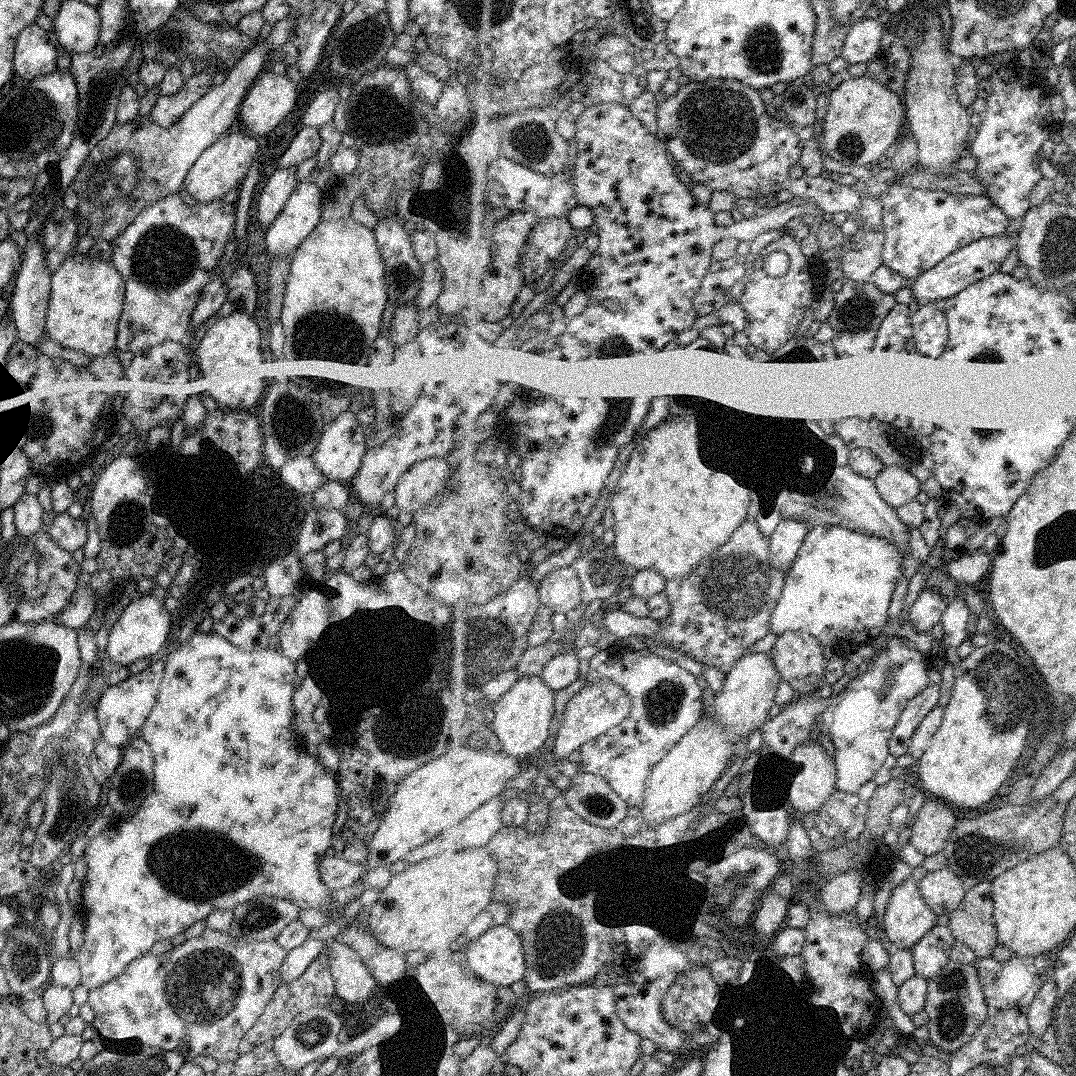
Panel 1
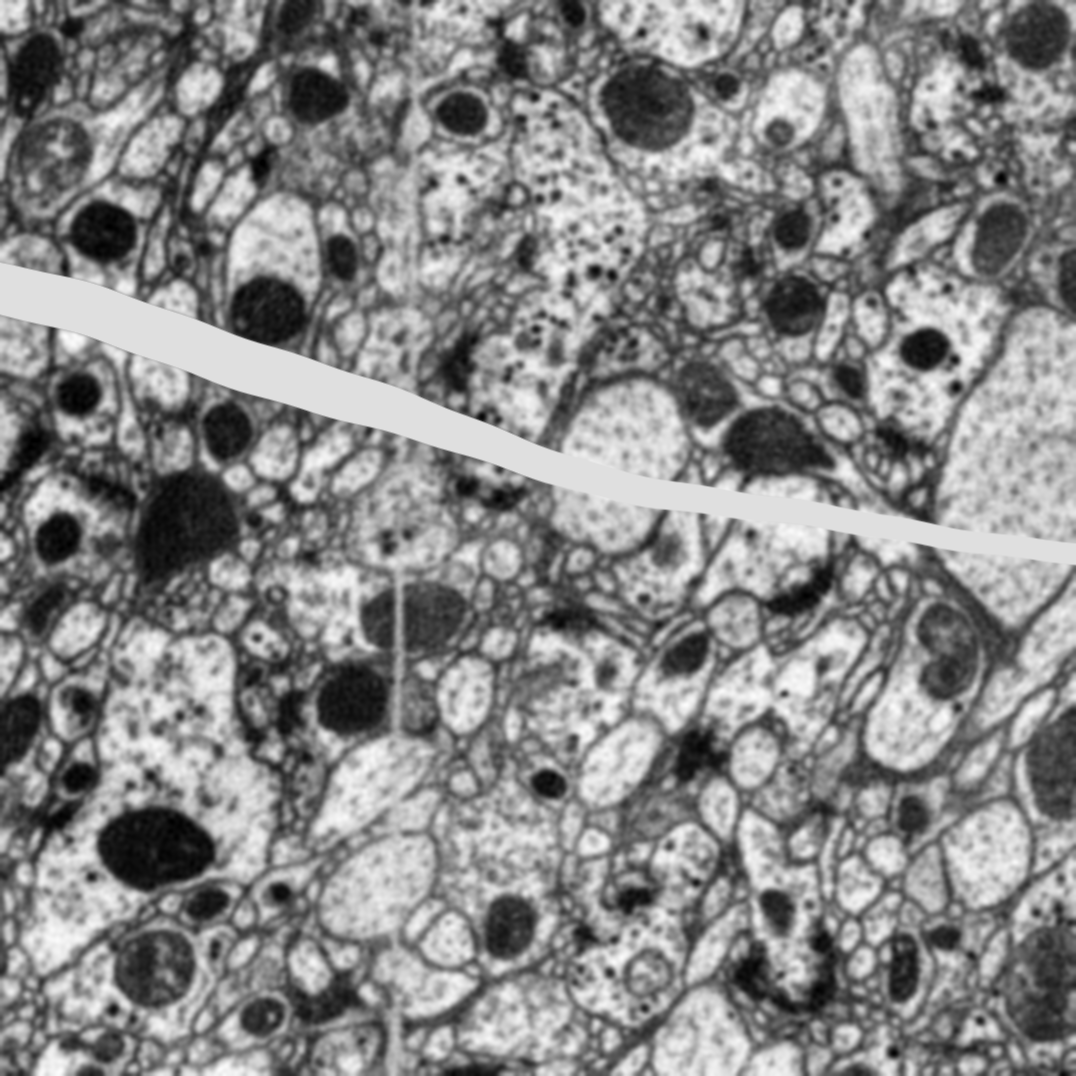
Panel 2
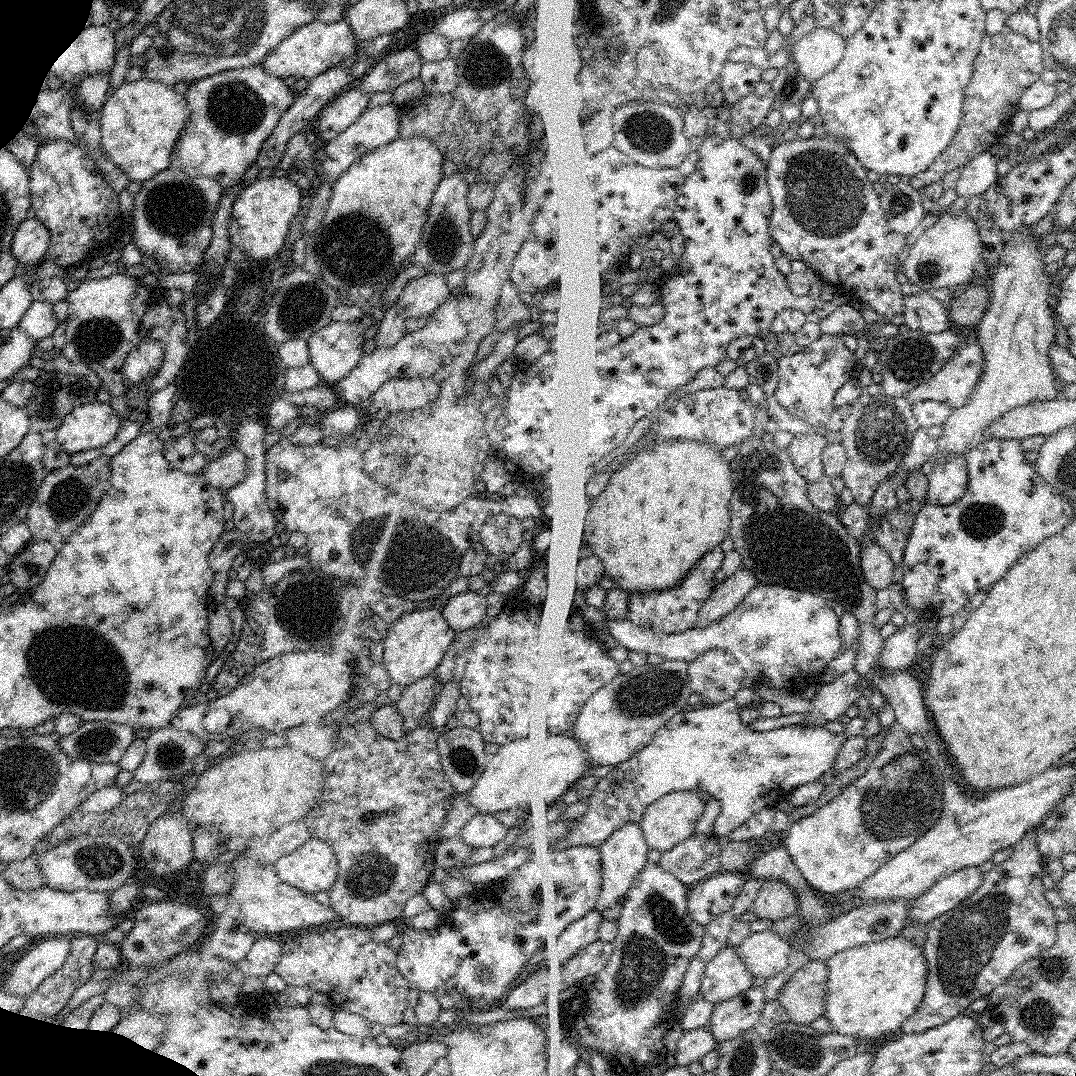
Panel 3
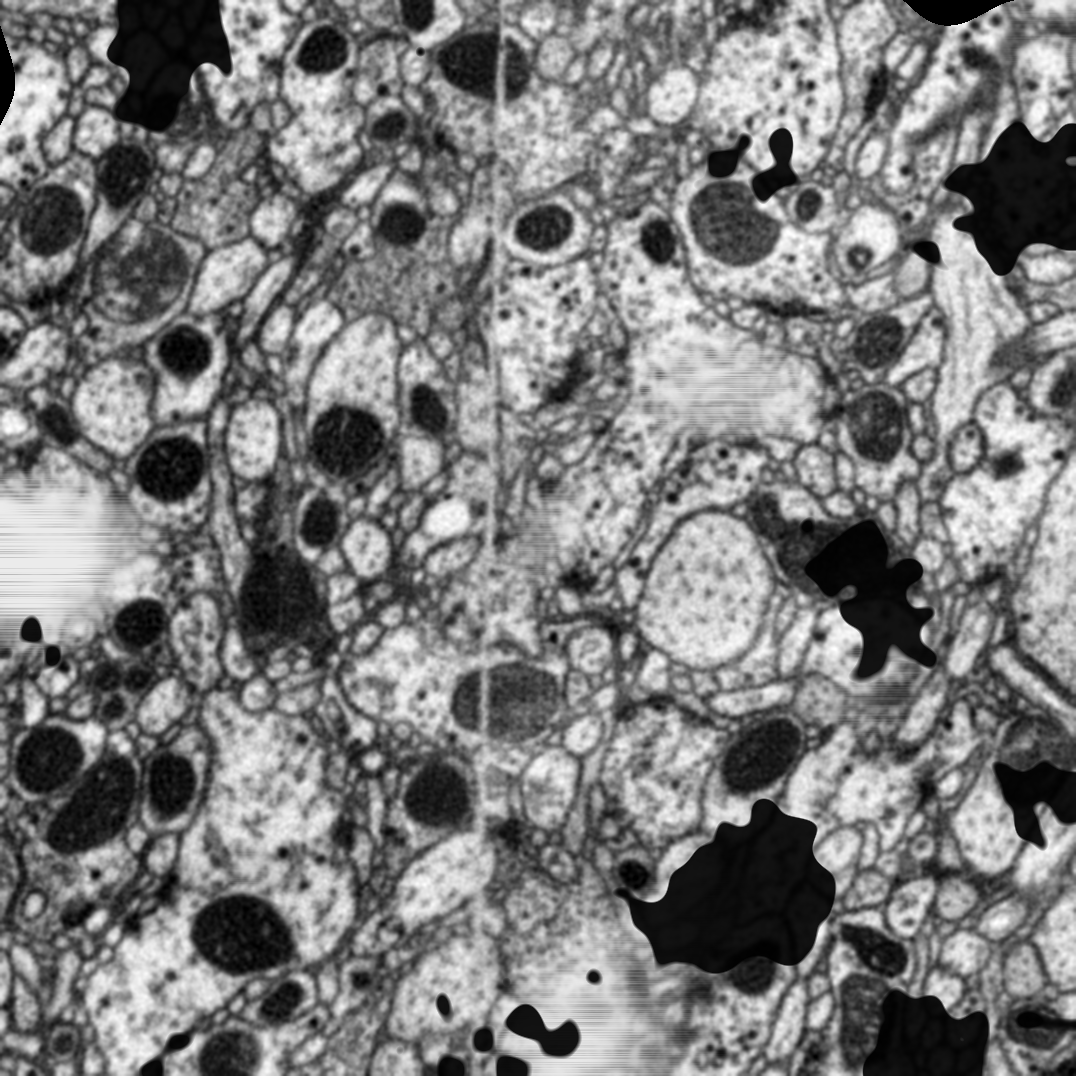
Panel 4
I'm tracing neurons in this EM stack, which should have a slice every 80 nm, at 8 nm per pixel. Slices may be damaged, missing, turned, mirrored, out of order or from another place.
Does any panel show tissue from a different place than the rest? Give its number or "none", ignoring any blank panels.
none

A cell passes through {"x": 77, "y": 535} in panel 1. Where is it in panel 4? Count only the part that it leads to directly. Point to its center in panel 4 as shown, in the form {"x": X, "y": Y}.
{"x": 79, "y": 632}

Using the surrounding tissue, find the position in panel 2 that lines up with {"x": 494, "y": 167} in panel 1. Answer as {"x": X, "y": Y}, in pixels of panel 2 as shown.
{"x": 429, "y": 144}

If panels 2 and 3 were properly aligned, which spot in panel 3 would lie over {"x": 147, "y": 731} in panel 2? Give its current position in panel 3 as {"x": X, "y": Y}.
{"x": 112, "y": 553}

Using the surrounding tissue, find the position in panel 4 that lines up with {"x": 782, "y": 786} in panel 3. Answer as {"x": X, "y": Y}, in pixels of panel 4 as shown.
{"x": 922, "y": 786}

